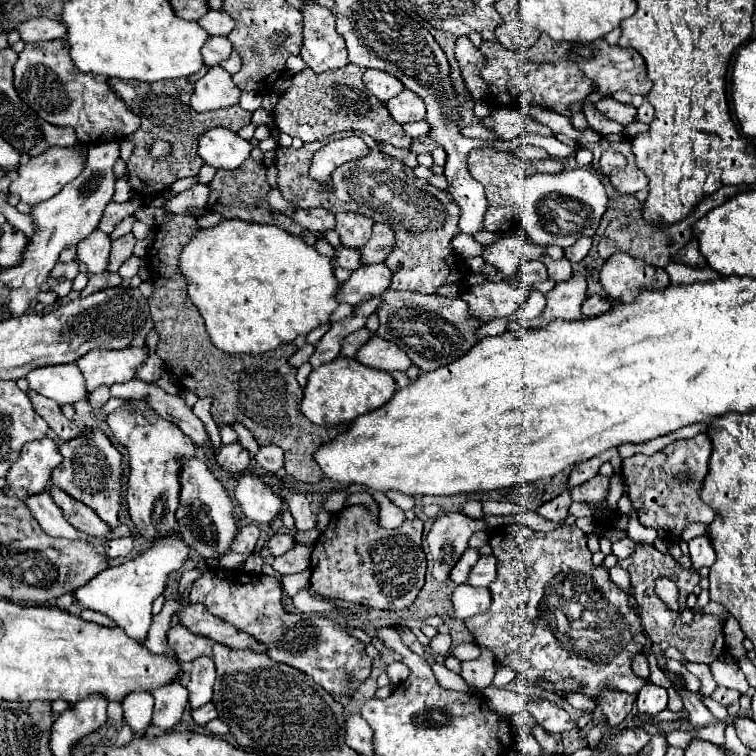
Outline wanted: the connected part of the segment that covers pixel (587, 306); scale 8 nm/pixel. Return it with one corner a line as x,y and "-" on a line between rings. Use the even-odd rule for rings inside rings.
596,294
596,296
588,298
582,306
584,306
584,308
582,308
584,318
594,318
594,316
606,314
606,312
612,308
612,302
606,300
606,298
598,298
598,294

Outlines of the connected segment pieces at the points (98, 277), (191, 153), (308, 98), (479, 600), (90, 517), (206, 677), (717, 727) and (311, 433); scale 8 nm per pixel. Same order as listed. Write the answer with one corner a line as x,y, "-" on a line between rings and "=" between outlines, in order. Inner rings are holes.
102,272
102,274
90,274
90,280
88,280
88,286
80,292
82,298
98,292
98,290
104,290
104,288
112,288
112,286
120,286
122,284
122,276
118,272
=
186,78
162,80
162,82
130,80
130,84
134,86
136,96
132,100
126,100
126,106
134,114
140,116
142,124
132,134
132,140
136,142
136,150
128,158
126,168
128,168
128,174
130,174
132,190
136,190
142,196
154,196
154,194
166,190
168,186
172,186
176,180
186,178
186,176
196,176
200,172
200,168
204,166
204,160
198,156
196,146
198,146
198,140
200,140
202,132
206,132
214,126
230,128
232,132
236,132
242,126
250,124
250,118
252,118
252,114
248,110
240,108
238,104
234,104
230,108
204,112
204,114
194,112
194,108
190,106
190,84
186,82
-
156,140
164,140
164,142
172,144
172,154
168,158
154,160
150,156
150,146
=
348,64
336,72
316,74
310,68
292,76
290,88
280,94
278,104
274,106
274,124
280,132
300,138
302,142
324,140
342,130
364,132
378,142
388,142
398,148
408,148
412,138
404,134
402,126
392,120
386,106
364,86
362,82
364,68
=
470,584
456,586
452,594
452,606
454,606
454,616
466,620
478,612
484,612
490,606
490,590
=
52,488
52,496
54,496
54,502
62,508
64,512
64,518
82,534
86,536
98,536
98,538
106,538
110,534
110,526
98,518
98,514
94,510
90,510
86,504
74,500
72,496
68,496
66,492
58,490
58,488
=
208,656
196,658
192,664
192,672
190,672
190,680
186,684
188,692
190,692
190,708
202,708
204,704
208,704
212,700
212,686
214,686
214,662
=
724,722
710,724
710,726
704,726
704,728
700,728
700,730
694,730
694,736
704,738
704,740
710,740
710,742
726,748
726,746
724,746
724,728
726,728
=
168,214
168,220
156,228
156,238
146,254
154,284
148,304
154,330
160,336
156,354
164,360
168,370
180,380
184,388
194,390
200,398
214,398
212,418
218,426
242,422
254,434
260,446
276,444
284,450
284,468
292,478
300,482
318,482
322,480
322,472
312,454
320,444
330,442
344,428
318,426
302,414
302,388
296,382
296,370
288,366
288,358
296,352
294,344
282,344
274,352
244,358
220,352
210,344
202,316
194,304
190,304
190,298
186,298
186,276
182,276
182,270
178,268
178,256
182,248
196,236
196,232
200,232
196,220

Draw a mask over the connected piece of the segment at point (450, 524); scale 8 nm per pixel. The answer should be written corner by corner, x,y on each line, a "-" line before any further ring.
446,512
436,518
426,540
434,560
432,576
438,582
450,580
448,578
450,570
468,548
468,538
472,536
472,532
478,532
478,530
486,530
484,518
474,520
460,512

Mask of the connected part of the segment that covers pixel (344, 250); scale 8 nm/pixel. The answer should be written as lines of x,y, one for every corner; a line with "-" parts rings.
338,246
338,248
334,248
334,252
336,252
336,266
342,266
342,268
348,268
348,270
356,270
356,268
360,268
360,254
358,254
358,250
352,250
352,248
348,248
348,246

